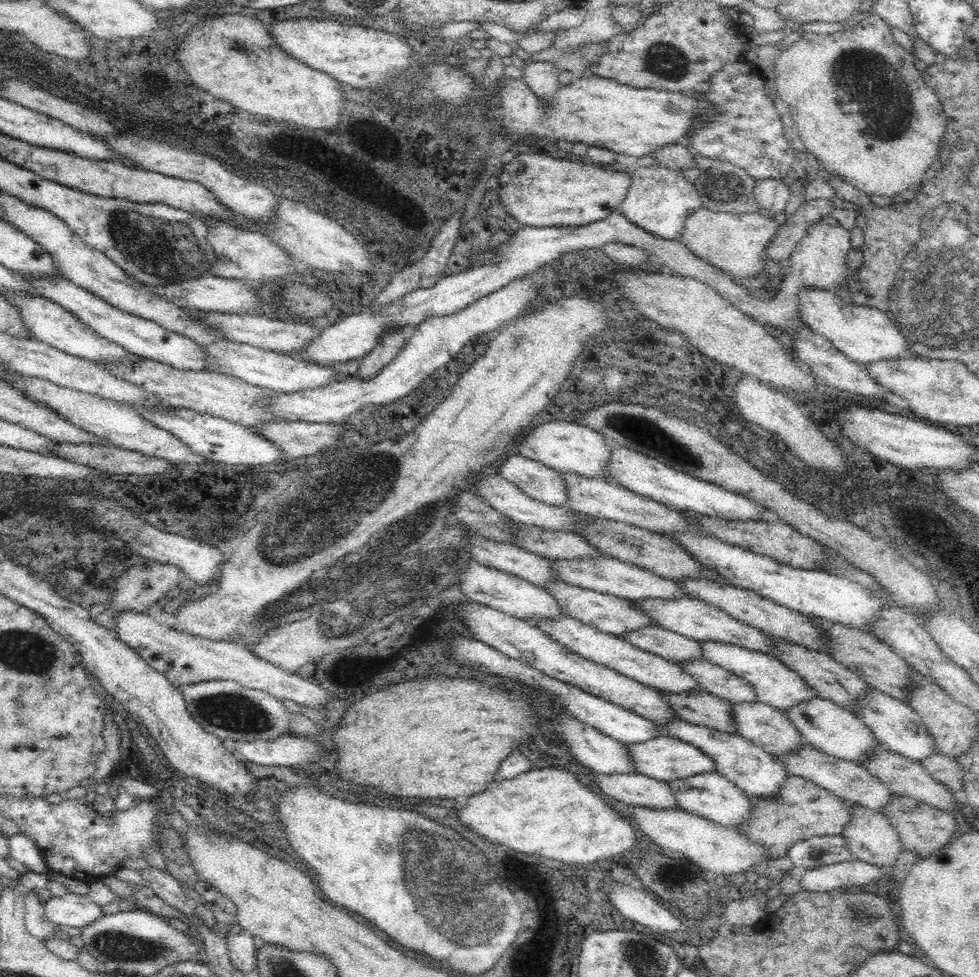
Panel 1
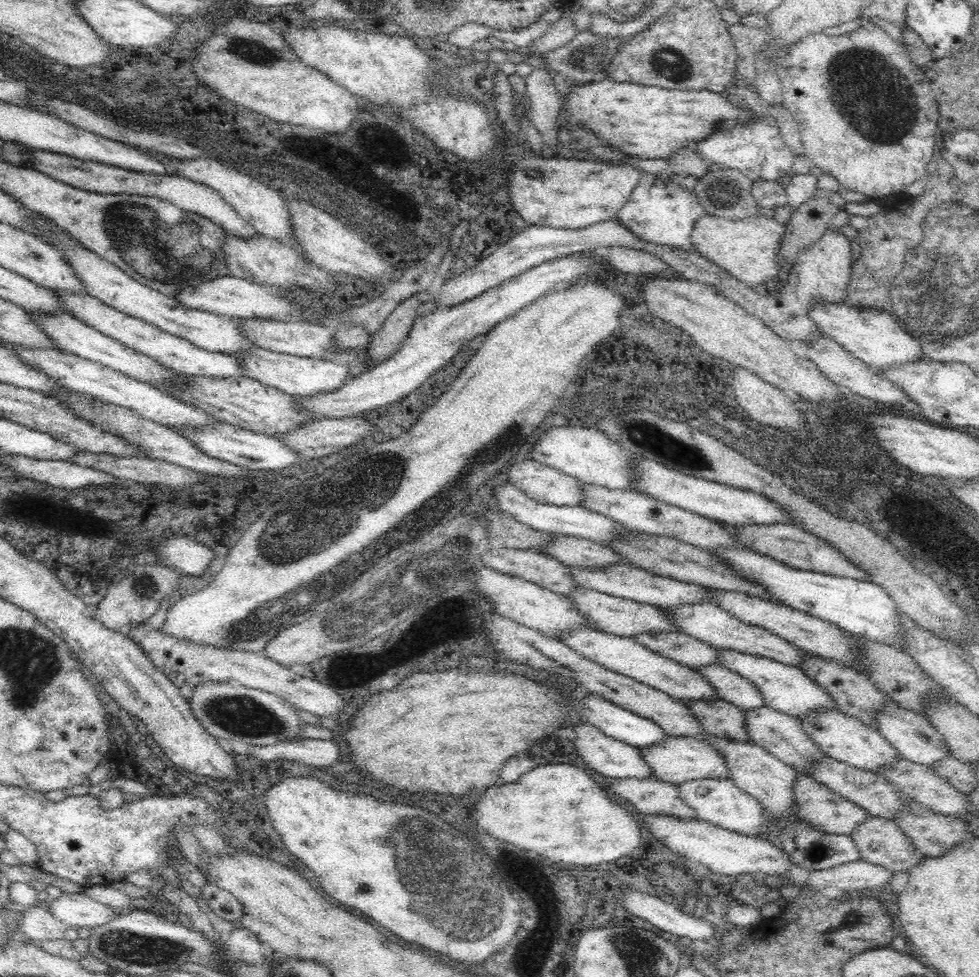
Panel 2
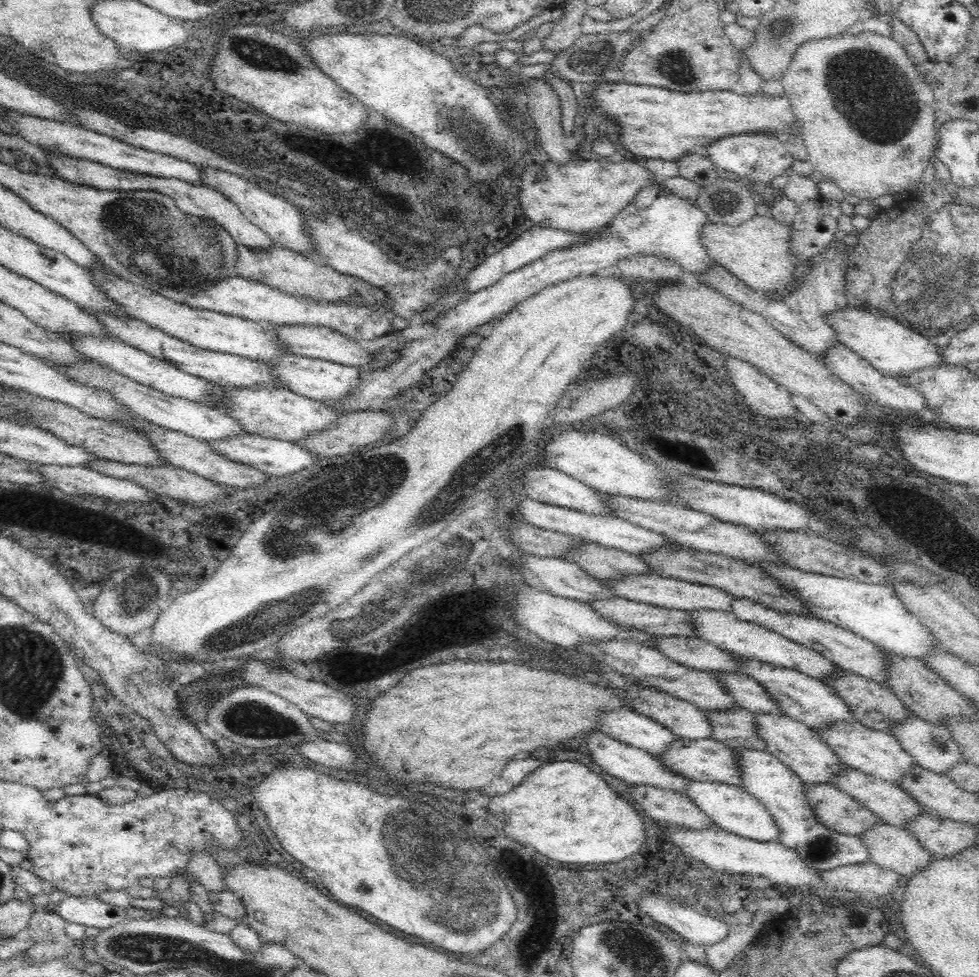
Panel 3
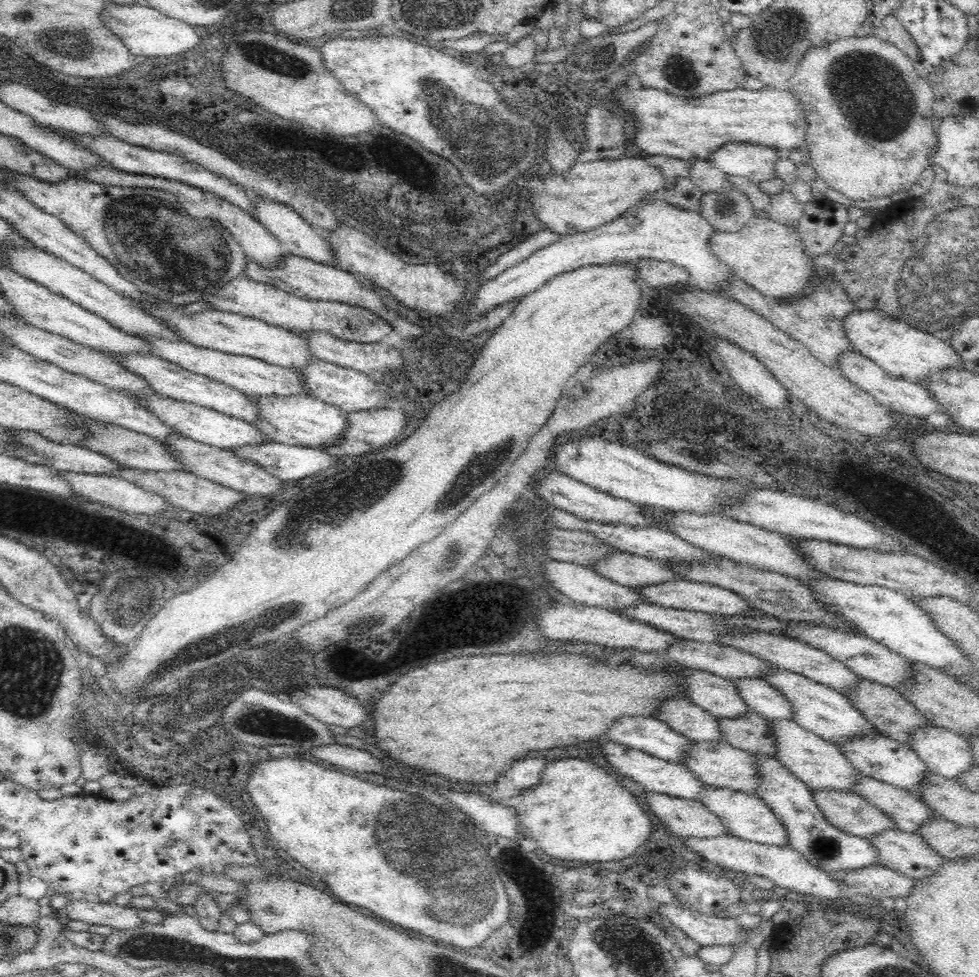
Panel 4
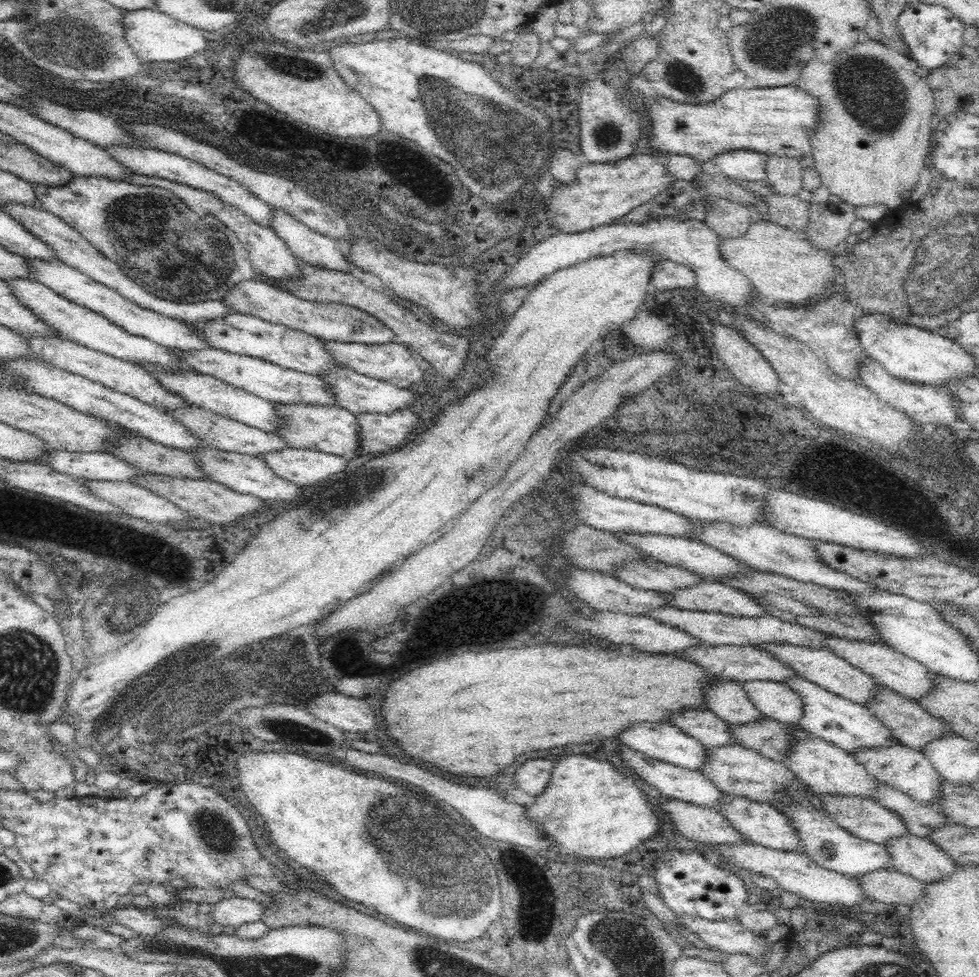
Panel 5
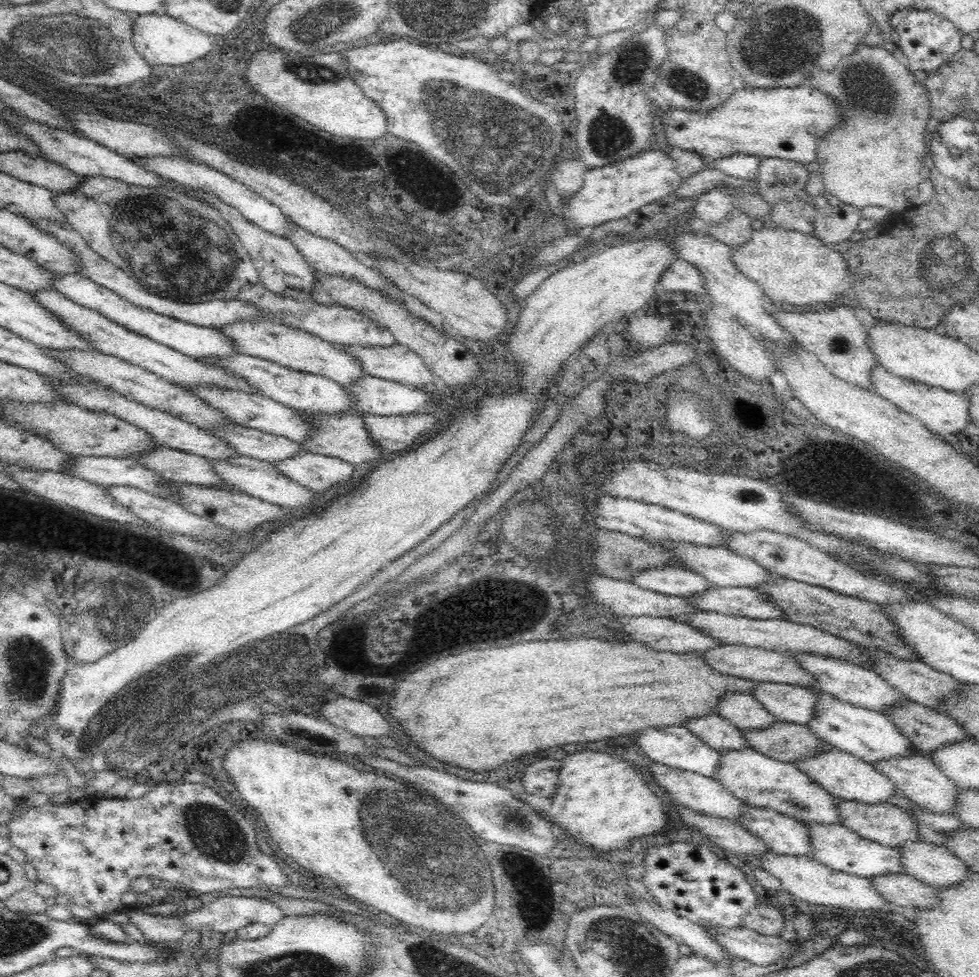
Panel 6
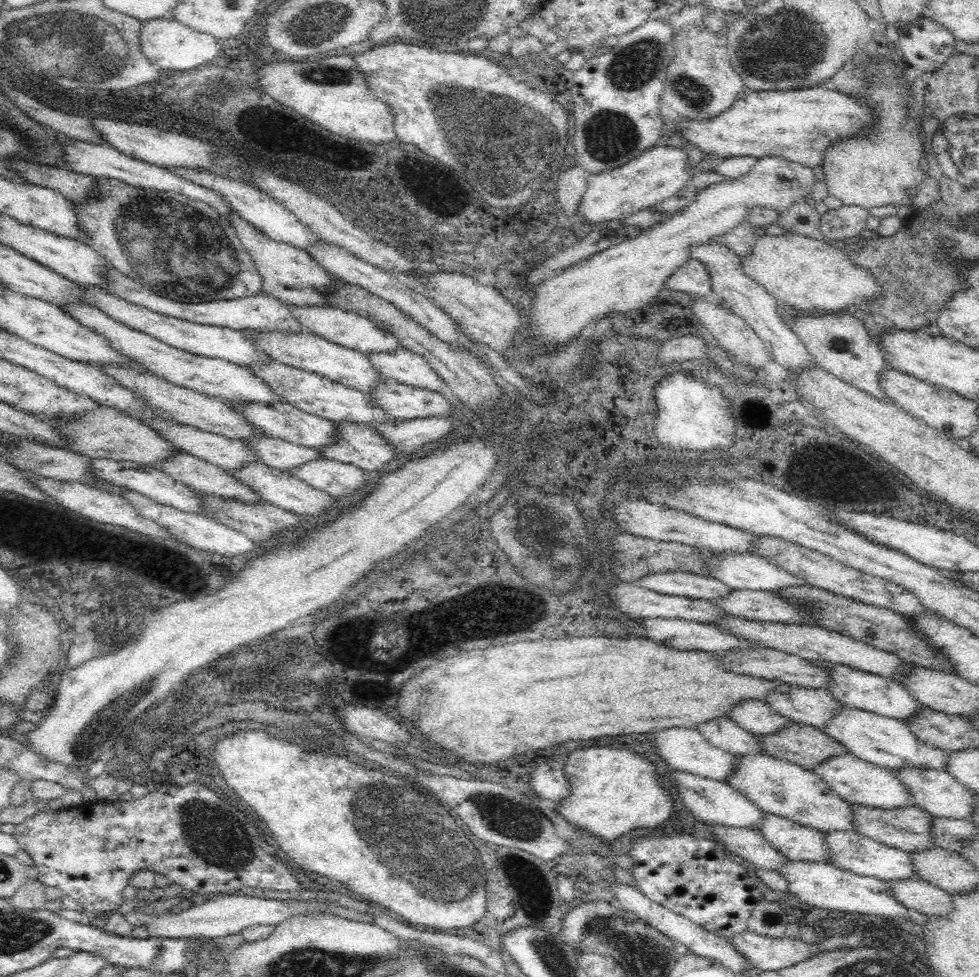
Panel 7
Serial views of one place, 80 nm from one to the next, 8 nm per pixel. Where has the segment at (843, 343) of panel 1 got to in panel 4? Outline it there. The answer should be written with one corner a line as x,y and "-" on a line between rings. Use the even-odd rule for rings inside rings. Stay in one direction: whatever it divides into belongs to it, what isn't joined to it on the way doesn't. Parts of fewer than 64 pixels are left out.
878,310
854,311
844,318
844,330
853,348
876,362
884,372
909,381
924,383
932,373
941,370
962,369
960,355
948,340
934,337
906,322
891,318

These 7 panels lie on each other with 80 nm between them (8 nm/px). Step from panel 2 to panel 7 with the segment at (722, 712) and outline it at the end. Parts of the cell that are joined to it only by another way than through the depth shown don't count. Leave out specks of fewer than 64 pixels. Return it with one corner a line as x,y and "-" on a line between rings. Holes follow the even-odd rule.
794,723
790,728
786,728
781,733
770,734
770,736
761,738
761,740
764,742
764,747
769,756
792,762
810,770
820,766
826,760
850,754
850,750
846,749
838,740
830,737
830,735
826,735
823,729
800,725
799,723

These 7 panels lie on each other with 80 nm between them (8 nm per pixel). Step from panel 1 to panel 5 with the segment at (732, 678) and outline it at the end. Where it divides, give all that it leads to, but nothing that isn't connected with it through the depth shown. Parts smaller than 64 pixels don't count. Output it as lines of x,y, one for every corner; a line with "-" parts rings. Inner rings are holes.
755,680
742,683
752,704
766,718
798,725
803,715
802,697
785,682

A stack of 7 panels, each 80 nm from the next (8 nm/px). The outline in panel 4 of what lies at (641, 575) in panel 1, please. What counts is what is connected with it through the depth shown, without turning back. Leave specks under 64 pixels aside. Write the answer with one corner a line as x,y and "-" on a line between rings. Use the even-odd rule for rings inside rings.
678,580
672,582
663,582
659,585
641,586
637,591
647,602
658,604
665,607
674,607
682,610
700,611
710,614
720,614
733,617
734,615
745,614
746,611
753,611
756,608
749,605
749,602
739,594
732,592
721,586
710,584
708,582
692,582

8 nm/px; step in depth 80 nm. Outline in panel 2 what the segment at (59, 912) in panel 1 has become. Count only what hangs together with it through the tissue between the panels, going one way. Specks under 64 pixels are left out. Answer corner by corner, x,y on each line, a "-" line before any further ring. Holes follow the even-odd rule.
62,893
59,898
50,899
46,906
51,918
68,927
94,928
108,924
118,914
113,907
92,900
86,893

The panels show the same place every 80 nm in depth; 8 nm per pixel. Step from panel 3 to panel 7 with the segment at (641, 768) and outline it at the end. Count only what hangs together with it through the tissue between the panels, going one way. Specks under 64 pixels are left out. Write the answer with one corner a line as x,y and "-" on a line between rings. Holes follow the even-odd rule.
678,770
670,772
668,776
670,776
674,786
678,788
678,796
682,798
686,808
698,820
710,825
759,830
759,824
763,821
765,813
755,803
748,801
748,798
734,790
727,782
710,780

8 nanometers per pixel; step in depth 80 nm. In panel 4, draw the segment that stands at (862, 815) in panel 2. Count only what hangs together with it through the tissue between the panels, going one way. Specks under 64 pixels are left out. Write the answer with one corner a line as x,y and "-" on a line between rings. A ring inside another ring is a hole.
820,789
813,794
826,820
852,836
871,839
883,830
898,829
893,818
853,791

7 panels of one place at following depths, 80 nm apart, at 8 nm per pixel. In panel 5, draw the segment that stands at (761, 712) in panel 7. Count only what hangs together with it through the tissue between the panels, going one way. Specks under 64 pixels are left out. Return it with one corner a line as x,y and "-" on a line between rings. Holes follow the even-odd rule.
718,681
705,686
705,704
728,725
760,722
763,714
752,704
739,681

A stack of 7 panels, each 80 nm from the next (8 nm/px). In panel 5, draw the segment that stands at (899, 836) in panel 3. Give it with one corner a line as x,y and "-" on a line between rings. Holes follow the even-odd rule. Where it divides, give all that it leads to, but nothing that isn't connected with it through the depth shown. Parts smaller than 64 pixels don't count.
906,835
885,842
891,866
924,885
950,878
960,866
929,838

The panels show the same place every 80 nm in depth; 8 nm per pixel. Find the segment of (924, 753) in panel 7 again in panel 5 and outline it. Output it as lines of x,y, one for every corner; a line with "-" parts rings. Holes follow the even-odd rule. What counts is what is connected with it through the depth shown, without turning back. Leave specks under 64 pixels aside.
792,677
786,682
803,700
803,715
800,719
800,728
809,734
828,742
837,748
856,754
858,749
890,748
898,746
892,730
888,729
866,705
859,705
846,700
828,690
806,680
804,677

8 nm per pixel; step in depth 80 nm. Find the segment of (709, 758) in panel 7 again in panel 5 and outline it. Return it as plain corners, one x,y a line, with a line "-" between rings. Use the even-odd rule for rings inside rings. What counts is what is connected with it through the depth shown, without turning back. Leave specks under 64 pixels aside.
656,722
656,724
634,724
628,730
620,732
618,738
622,744
660,762
664,762
672,766
680,766
688,770
696,770
702,772
702,766
708,764
708,748
700,744
696,738
685,734
671,723

